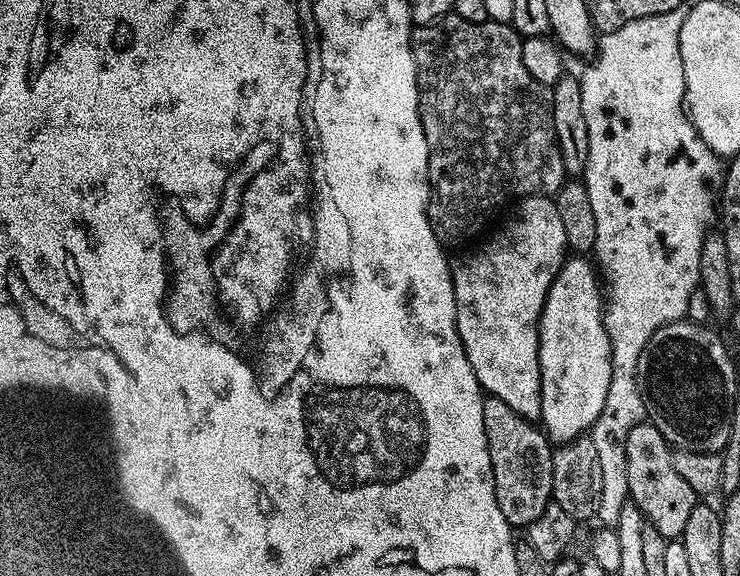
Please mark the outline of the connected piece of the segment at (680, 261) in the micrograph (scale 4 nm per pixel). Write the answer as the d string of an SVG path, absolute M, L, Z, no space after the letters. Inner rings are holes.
M676 8L666 14L654 14L646 18L638 18L634 22L626 22L626 26L618 30L603 33L598 40L598 51L591 61L593 64L578 76L582 90L582 114L586 114L586 130L590 138L588 165L582 179L590 194L590 206L594 209L594 223L598 225L594 257L596 256L595 263L598 265L598 272L602 277L603 287L606 289L606 303L602 308L604 328L616 328L616 341L610 345L610 354L618 354L618 360L624 372L638 370L638 358L646 342L650 342L655 332L662 326L675 324L676 321L687 317L690 296L698 291L700 283L700 255L704 238L709 235L711 228L708 227L711 224L713 227L718 216L718 204L688 204L688 192L684 192L684 184L688 184L688 180L705 180L707 184L712 185L712 160L696 160L692 150L688 150L686 146L688 140L702 142L703 139L700 131L689 120L684 103L684 63L680 53L680 31L683 21L683 11Z

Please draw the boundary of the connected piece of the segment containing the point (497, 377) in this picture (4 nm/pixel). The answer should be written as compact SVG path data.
M526 196L517 204L520 205L512 221L497 236L490 237L481 248L474 249L460 265L452 268L452 285L456 329L481 389L489 396L502 398L502 402L522 418L536 422L542 410L540 315L550 286L565 262L568 243L552 196Z

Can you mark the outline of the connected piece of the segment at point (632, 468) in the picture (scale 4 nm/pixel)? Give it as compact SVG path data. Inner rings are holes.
M651 422L634 426L626 438L626 470L631 503L639 508L645 521L669 541L683 537L686 521L698 503L698 493L678 475L678 470L674 470L672 454L668 439Z

